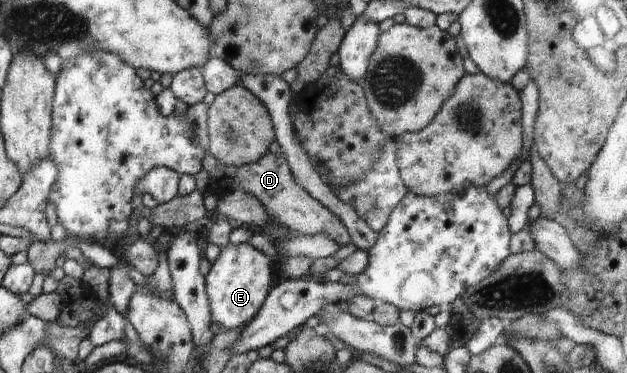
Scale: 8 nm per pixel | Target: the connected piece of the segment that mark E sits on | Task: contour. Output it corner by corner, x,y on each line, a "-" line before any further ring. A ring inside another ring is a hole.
231,243
226,245
226,248
220,252
220,256
212,262
212,269
205,277
206,294
210,302
210,316
213,322
221,324
225,329
241,329
255,318
272,288
272,265
272,258
256,250
249,243
239,246

